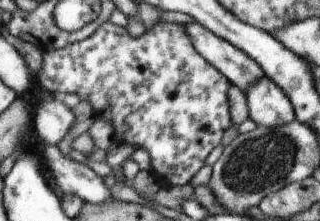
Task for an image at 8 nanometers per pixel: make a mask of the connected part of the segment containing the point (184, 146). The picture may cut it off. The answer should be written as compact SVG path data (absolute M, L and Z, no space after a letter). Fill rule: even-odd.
M110 21L104 24L101 28L96 30L88 39L81 42L70 44L68 47L62 48L58 51L51 51L44 53L44 61L42 62L42 69L37 72L40 88L57 95L71 93L76 94L81 101L87 101L92 104L94 113L97 115L106 114L106 119L113 124L115 131L115 143L122 144L124 142L134 144L136 149L144 149L152 158L152 171L156 171L158 176L162 176L164 180L168 180L168 184L175 186L189 185L191 180L198 171L207 163L207 157L210 152L221 144L224 132L232 126L229 103L227 98L227 91L231 84L214 66L211 66L200 52L193 46L192 40L185 34L184 26L175 23L158 23L155 22L151 30L145 32L140 37L132 37L127 31L126 27L119 27L112 24ZM132 120L138 120L138 130L128 130L128 126L132 124Z

